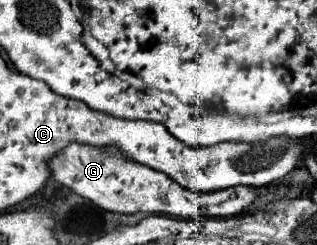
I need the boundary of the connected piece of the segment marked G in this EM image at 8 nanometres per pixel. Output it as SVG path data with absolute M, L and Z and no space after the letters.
M70 144L50 162L50 168L54 180L60 184L72 188L76 194L88 198L96 206L120 214L146 212L174 218L226 218L240 214L256 198L252 188L226 188L206 194L188 192L162 172L144 168L142 164L128 164L128 160L124 160L124 156L116 156L112 148L86 148L84 144Z

